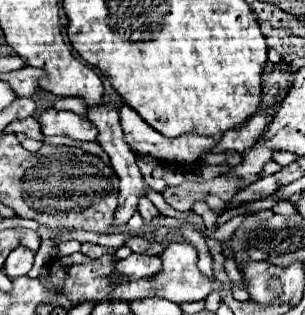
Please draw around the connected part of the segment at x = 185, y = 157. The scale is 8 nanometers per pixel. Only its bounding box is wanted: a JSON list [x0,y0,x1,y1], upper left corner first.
[120,104,222,168]

